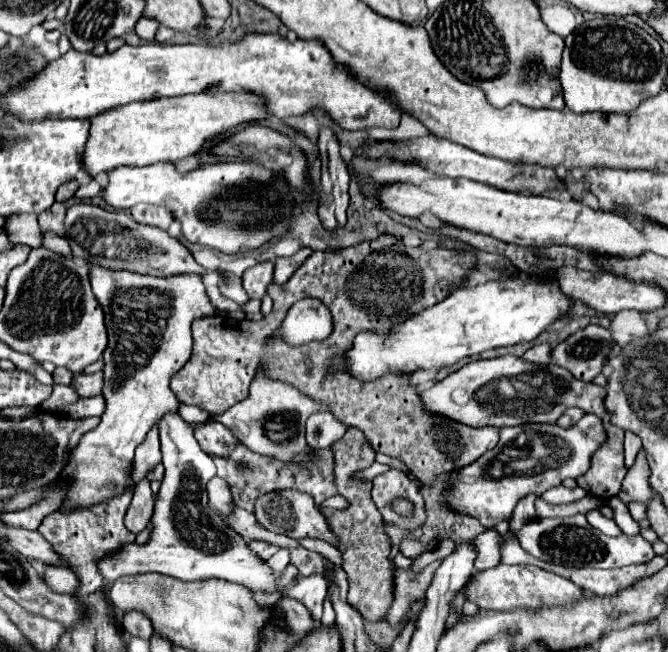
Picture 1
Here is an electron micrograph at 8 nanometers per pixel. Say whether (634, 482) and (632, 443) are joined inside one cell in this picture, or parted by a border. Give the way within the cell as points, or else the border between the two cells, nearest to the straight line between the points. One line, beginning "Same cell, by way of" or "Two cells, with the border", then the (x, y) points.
Two cells, with the border (628, 469), (631, 469), (635, 465), (638, 453), (642, 449)

